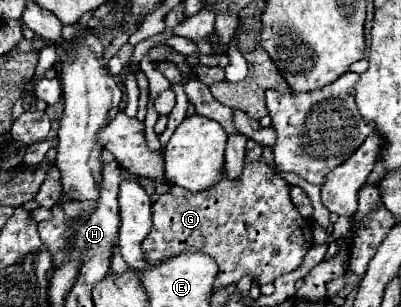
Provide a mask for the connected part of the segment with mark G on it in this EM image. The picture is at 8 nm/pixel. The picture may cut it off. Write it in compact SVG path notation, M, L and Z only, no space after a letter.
M248 141L244 169L238 179L230 179L228 171L224 169L220 181L214 183L210 189L192 193L188 189L172 185L168 193L158 197L158 201L152 205L152 229L148 237L142 241L142 251L148 263L158 263L166 257L180 255L186 251L200 251L210 255L218 265L218 275L214 281L216 291L232 283L238 283L246 275L250 275L252 281L256 281L258 285L274 283L274 279L294 271L302 263L310 243L312 225L306 217L298 213L298 209L290 201L288 183L262 159L262 145Z

